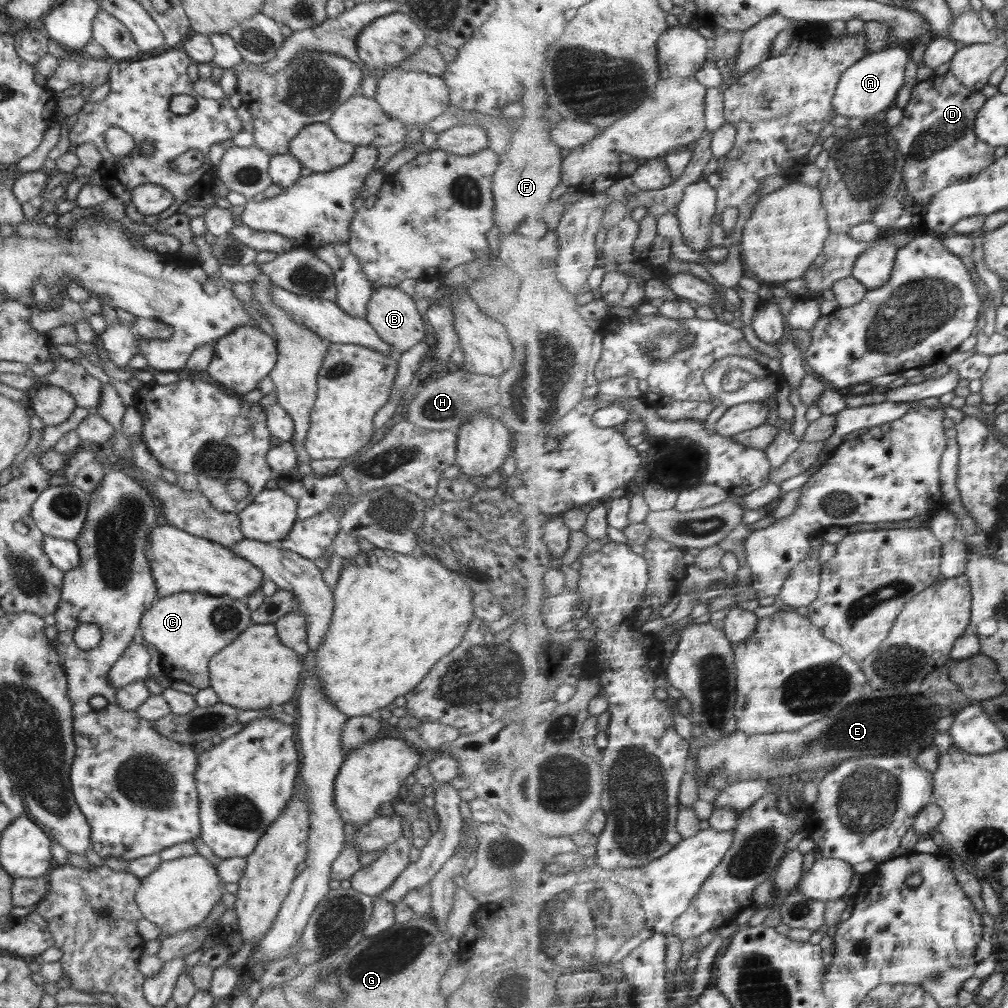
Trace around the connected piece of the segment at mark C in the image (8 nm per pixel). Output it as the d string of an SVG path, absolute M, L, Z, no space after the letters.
M178 592L170 596L157 598L151 607L146 609L139 625L142 627L145 644L152 644L161 655L162 664L165 667L165 675L168 679L181 681L203 689L206 686L210 686L210 678L208 678L208 662L210 662L210 658L218 650L228 646L251 623L251 610L243 600L234 600L228 596L214 598L214 596L207 594Z

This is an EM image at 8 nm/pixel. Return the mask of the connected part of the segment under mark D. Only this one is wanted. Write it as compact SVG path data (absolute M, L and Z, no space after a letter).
M945 68L930 79L926 79L914 86L911 99L905 109L904 120L895 127L894 136L901 146L902 152L907 156L905 179L907 186L905 193L910 194L924 210L933 202L941 190L960 181L967 181L977 177L983 170L997 161L997 147L984 142L977 133L977 118L988 96L981 90L966 86L954 73Z

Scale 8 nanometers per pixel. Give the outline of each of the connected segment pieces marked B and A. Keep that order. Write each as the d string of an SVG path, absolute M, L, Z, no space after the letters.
M374 286L370 302L367 304L366 319L378 336L384 342L390 343L391 352L394 352L395 357L422 342L427 333L424 330L422 315L416 310L415 300L397 286Z
M894 48L873 52L870 56L862 58L862 61L854 64L842 77L833 100L837 114L849 117L853 120L864 120L866 117L875 117L884 112L886 108L894 106L900 90L906 84L906 68L910 62L908 50Z

